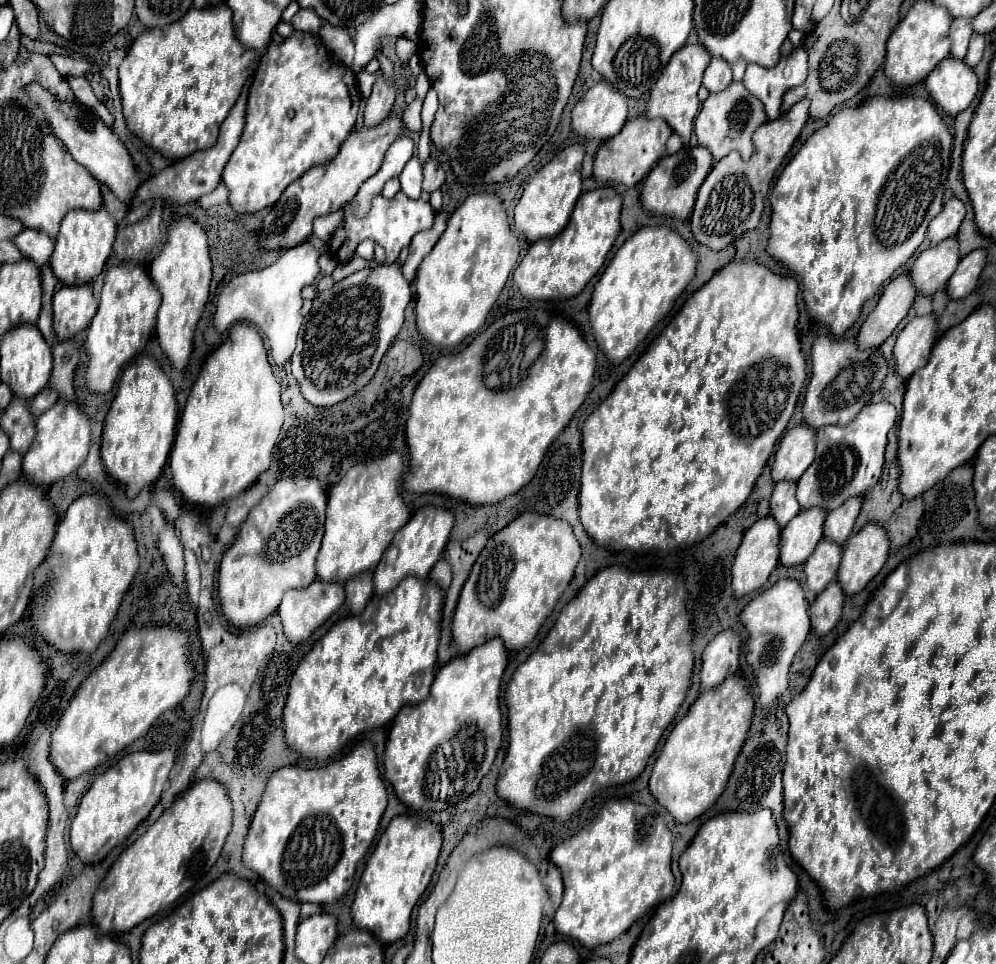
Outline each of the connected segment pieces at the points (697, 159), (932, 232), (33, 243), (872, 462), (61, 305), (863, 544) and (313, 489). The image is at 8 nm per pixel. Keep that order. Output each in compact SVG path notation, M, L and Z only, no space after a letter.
M700 145L684 147L678 153L658 161L658 165L648 173L648 177L642 183L640 191L642 207L654 215L670 215L674 219L686 221L696 203L696 193L706 175L710 173L710 169L712 169L712 153L708 153L708 149Z
M952 197L944 203L944 209L940 215L936 215L928 225L928 241L932 247L936 247L940 241L954 237L958 233L958 227L966 215L966 207L958 197Z
M24 229L24 233L14 237L14 243L20 247L20 251L26 257L30 257L38 265L44 265L50 261L52 249L56 245L56 241L52 237L48 237L44 231L36 231L36 229Z
M888 401L872 403L860 409L860 413L848 425L826 425L816 431L816 459L804 471L796 483L796 499L802 509L822 507L824 511L838 509L850 497L862 497L870 491L884 467L886 435L896 423L896 409Z
M64 285L56 291L54 301L54 339L66 341L74 339L82 329L86 329L98 311L98 303L92 295L92 285Z
M868 523L846 541L838 569L838 583L844 595L860 593L880 573L888 557L888 547L890 539L878 523Z
M282 479L268 495L250 511L248 519L240 527L240 533L232 547L224 553L218 575L218 597L226 619L234 627L250 627L262 623L280 605L282 593L288 589L304 589L316 579L314 563L320 551L320 541L324 533L324 511L326 511L326 489L318 479Z

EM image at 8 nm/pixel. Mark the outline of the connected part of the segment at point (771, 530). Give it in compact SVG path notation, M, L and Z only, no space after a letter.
M772 515L756 521L742 537L742 543L736 551L734 563L732 563L732 589L734 589L734 597L744 597L756 589L760 589L770 573L774 571L774 567L778 565L778 541L780 541L780 527L774 521Z

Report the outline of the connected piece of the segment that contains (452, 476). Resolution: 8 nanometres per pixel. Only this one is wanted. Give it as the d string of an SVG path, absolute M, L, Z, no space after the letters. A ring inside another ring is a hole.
M520 309L494 321L464 351L440 357L418 383L406 421L410 471L404 477L404 489L410 493L442 493L470 505L494 505L518 493L534 479L546 449L586 399L594 369L596 353L566 319L550 317L548 321L546 311ZM530 347L540 347L540 355L528 371L522 371L520 363Z

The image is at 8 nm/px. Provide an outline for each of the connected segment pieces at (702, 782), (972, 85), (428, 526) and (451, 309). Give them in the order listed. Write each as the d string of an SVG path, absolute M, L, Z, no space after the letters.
M730 675L716 689L704 691L668 735L662 753L654 763L648 787L656 801L678 823L690 823L700 817L722 795L746 739L752 711L754 699L746 683L740 675Z
M946 57L926 77L926 89L932 101L948 115L962 113L978 93L978 79L964 61Z
M422 507L418 509L410 521L404 525L404 529L400 529L392 541L392 547L398 549L398 557L388 559L388 555L378 563L376 571L374 571L374 593L378 597L384 597L384 593L390 593L406 575L414 575L420 579L426 579L430 569L434 567L434 563L440 559L446 543L448 543L448 535L452 531L454 525L454 515L448 509L442 507Z
M476 193L470 195L448 219L448 227L442 233L440 241L434 245L430 255L418 265L416 273L416 325L420 335L438 347L456 347L468 335L474 335L484 325L492 305L502 293L514 265L518 261L520 243L512 235L506 221L506 211L502 201L494 193Z

